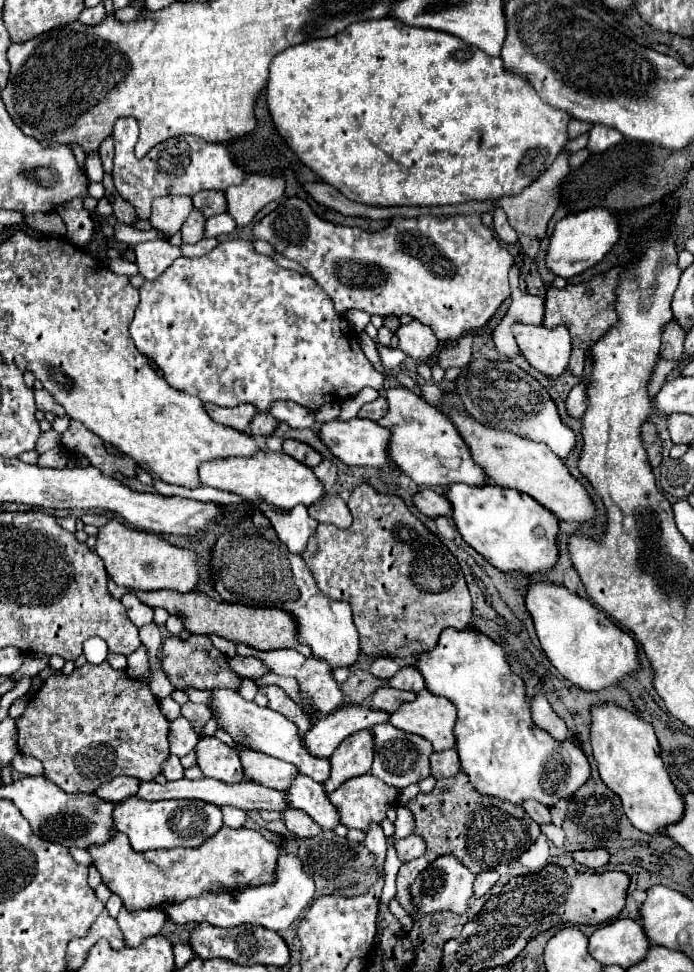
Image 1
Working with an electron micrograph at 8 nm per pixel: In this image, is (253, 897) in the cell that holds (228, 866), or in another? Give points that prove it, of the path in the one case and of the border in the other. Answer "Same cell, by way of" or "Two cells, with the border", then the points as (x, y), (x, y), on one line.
Two cells, with the border (163, 908), (174, 903), (185, 902), (185, 900), (191, 898), (197, 898), (197, 896), (205, 892), (217, 893), (272, 884), (276, 880), (280, 846)

